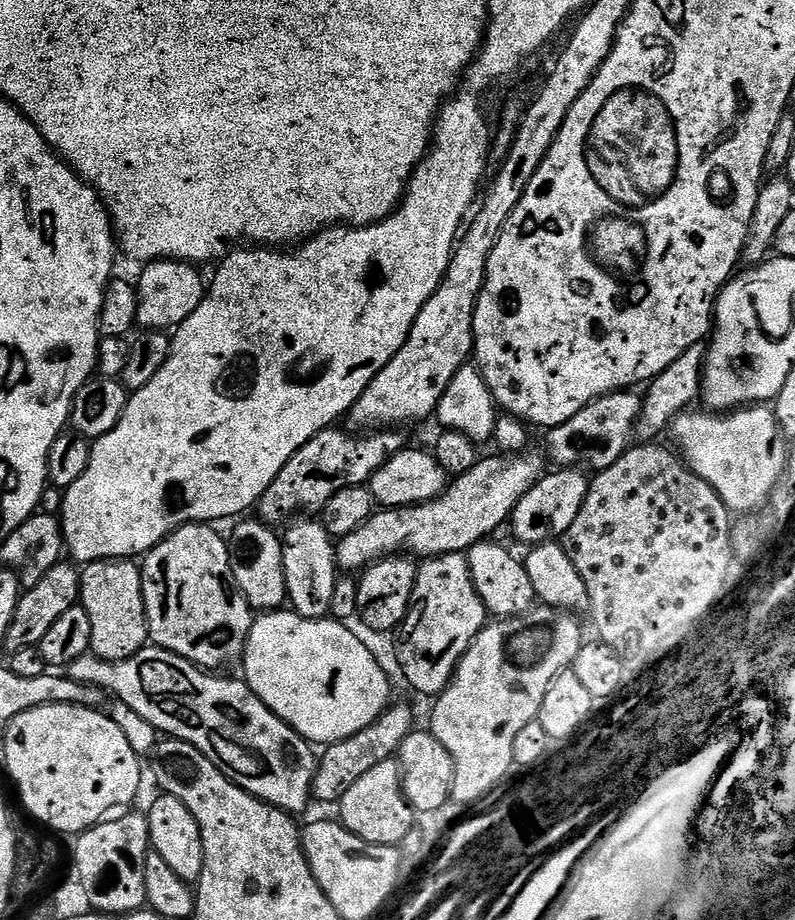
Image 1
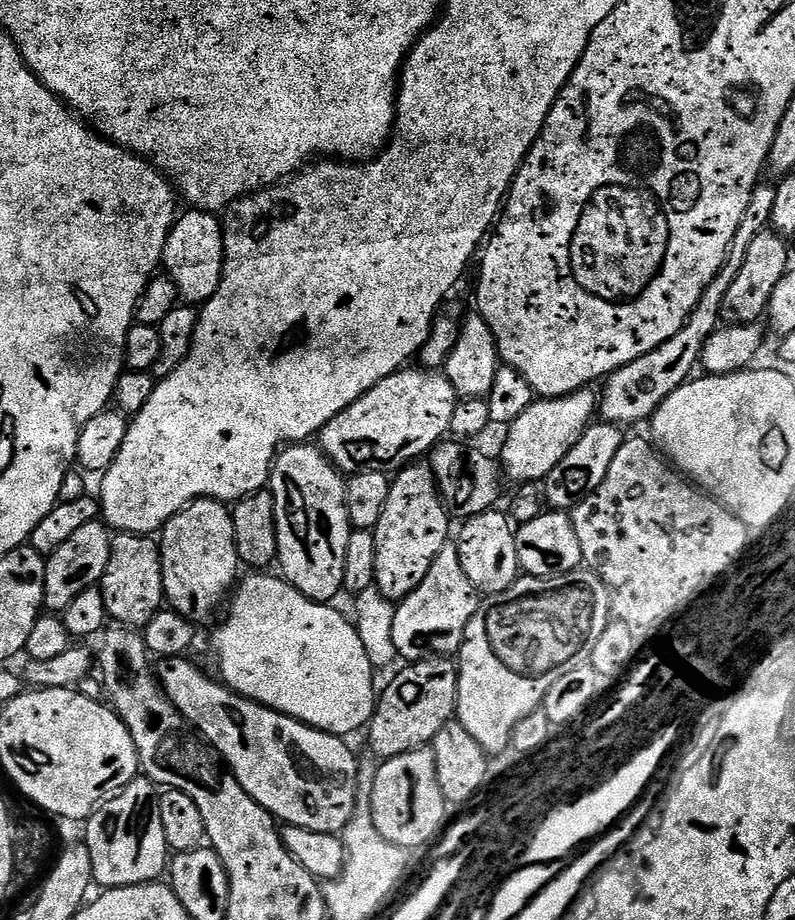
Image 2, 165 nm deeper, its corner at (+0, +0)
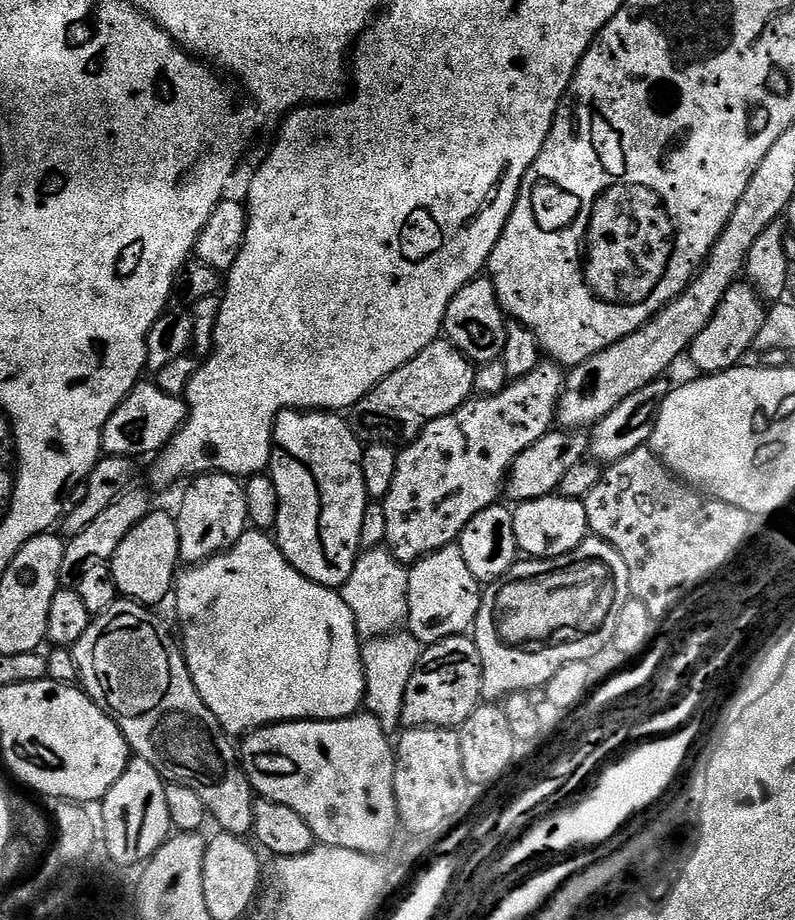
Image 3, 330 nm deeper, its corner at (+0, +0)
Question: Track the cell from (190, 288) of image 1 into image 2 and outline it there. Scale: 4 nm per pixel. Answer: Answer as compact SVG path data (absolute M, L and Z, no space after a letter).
M188 210L185 216L183 213L166 238L162 268L174 282L180 300L185 305L202 306L206 303L216 293L222 282L224 226L221 217L199 210Z

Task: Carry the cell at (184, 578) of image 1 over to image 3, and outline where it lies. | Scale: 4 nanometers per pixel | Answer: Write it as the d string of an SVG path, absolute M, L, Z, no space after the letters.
M205 472L191 481L192 489L180 500L180 512L176 516L176 525L180 531L180 558L184 562L203 562L210 556L225 552L242 538L249 527L248 503L244 493L244 484L239 479L225 472Z

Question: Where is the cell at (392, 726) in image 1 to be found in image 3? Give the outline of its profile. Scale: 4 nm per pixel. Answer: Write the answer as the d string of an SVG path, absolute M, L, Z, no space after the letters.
M471 635L451 636L425 647L419 667L413 670L406 686L401 725L410 728L459 729L474 714L484 696L484 663L475 639Z

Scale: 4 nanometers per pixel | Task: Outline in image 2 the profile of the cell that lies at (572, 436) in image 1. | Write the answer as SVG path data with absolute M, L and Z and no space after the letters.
M761 182L750 194L750 202L746 202L742 222L738 222L738 230L734 230L734 238L730 242L726 258L718 274L714 274L706 290L702 290L702 298L698 298L698 306L694 306L692 316L684 328L678 330L678 334L674 334L670 342L662 342L662 346L650 350L650 354L642 354L642 358L622 366L603 381L604 396L602 392L598 400L598 416L603 423L625 426L624 424L640 424L643 420L644 423L651 421L666 398L669 398L676 388L687 383L697 371L700 355L710 334L714 334L716 329L721 327L722 298L726 298L726 290L730 290L734 278L738 278L738 270L742 270L742 261L746 258L746 250L750 250L750 242L754 242L754 238L758 238L758 234L772 223L775 193L775 183Z

